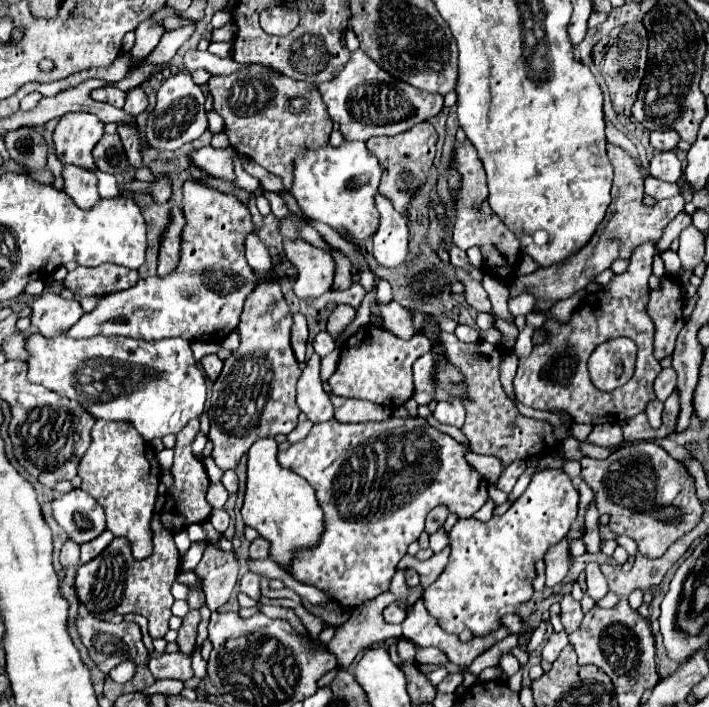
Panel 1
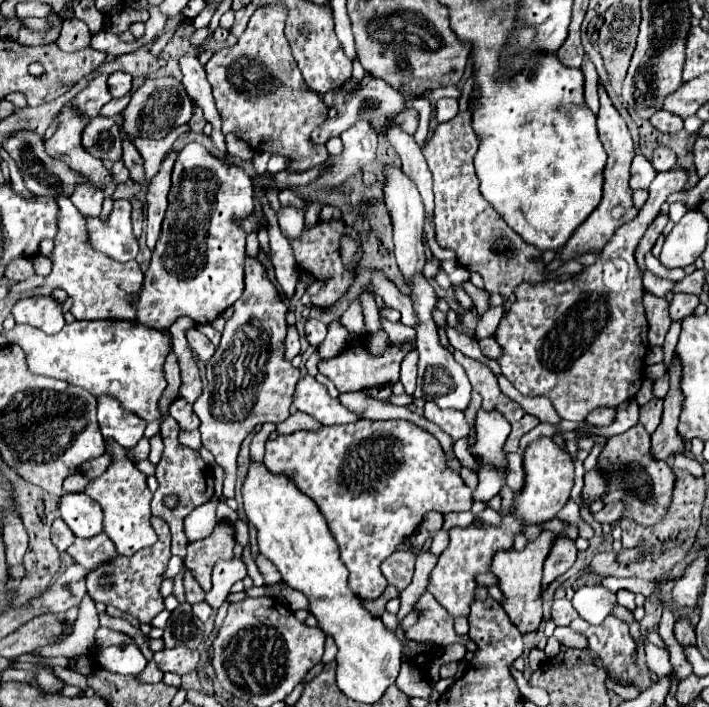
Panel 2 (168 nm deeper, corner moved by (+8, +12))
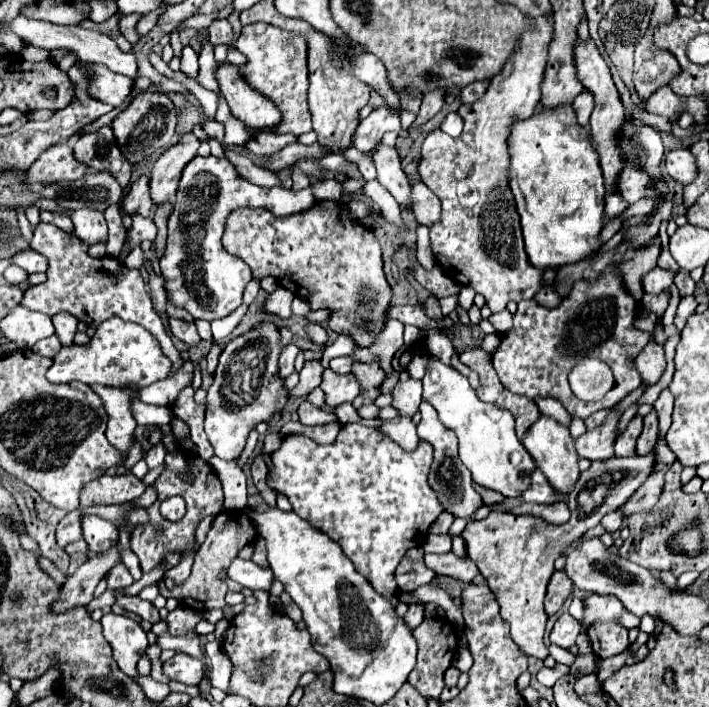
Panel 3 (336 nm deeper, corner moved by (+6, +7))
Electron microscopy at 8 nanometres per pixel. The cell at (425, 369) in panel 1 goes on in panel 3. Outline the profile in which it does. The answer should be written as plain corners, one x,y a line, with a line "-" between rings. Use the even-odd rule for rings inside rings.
408,371
400,373
400,379
392,391
392,405
400,411
400,415
412,417
418,411
418,405
422,401
422,381
410,377

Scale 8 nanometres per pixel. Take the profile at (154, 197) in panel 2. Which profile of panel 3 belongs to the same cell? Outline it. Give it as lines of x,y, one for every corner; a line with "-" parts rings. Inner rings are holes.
188,133
188,135
182,135
176,145
166,149
158,157
150,173
150,197
154,205
162,205
166,201
172,201
172,197
176,197
180,173
184,165
192,157
196,157
198,147
200,147
200,141
192,133

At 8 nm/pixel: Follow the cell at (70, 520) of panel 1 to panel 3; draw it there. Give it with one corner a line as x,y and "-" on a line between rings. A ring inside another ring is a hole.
82,515
82,533
90,551
94,553
108,551
112,545
116,545
118,539
118,531
114,529
114,525
96,515

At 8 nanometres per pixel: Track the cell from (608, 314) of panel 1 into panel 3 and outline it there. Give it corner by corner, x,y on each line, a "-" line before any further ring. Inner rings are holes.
622,241
616,247
614,261
596,279
576,281
558,307
548,309
538,305
534,299
518,303
514,325
502,335
500,347
492,357
494,369
508,391
528,399
554,397
566,407
572,417
586,419
598,409
614,407
630,391
640,387
642,377
634,361
648,345
652,335
634,327
634,321
638,317
638,303
626,291
620,277
618,263
622,261
628,245
628,241
-
584,357
604,361
614,373
616,383
600,401
582,401
572,393
568,385
568,373

